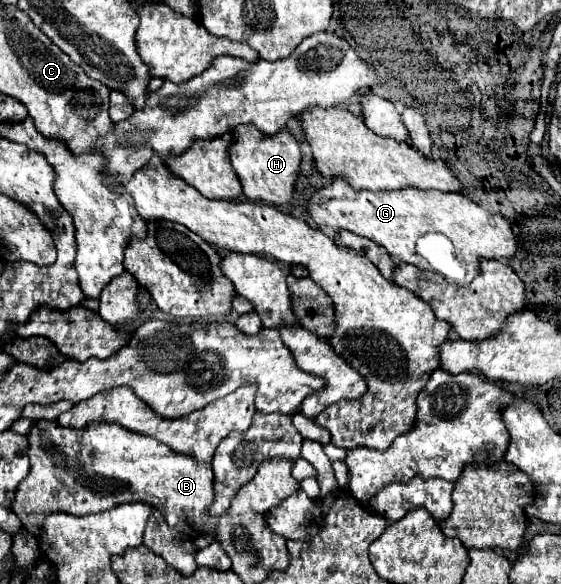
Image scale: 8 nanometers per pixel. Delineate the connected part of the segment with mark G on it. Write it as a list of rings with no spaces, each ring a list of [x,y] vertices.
[[[336,178],[330,186],[324,186],[312,194],[308,200],[304,220],[316,226],[328,226],[336,234],[340,230],[354,232],[358,236],[370,238],[378,246],[382,246],[388,256],[396,262],[408,262],[418,266],[420,270],[433,271],[428,262],[424,262],[416,252],[414,244],[422,234],[440,232],[448,236],[456,248],[458,260],[466,268],[466,278],[460,286],[467,286],[478,274],[478,258],[506,260],[516,252],[516,240],[512,236],[512,226],[500,214],[488,214],[470,198],[460,196],[456,192],[440,192],[440,190],[352,190],[348,182]]]

